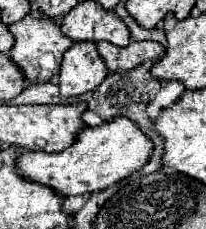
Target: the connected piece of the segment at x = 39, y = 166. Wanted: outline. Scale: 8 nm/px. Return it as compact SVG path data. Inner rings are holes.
M114 118L96 128L84 128L72 146L62 152L24 152L16 158L16 172L32 182L52 188L60 196L100 192L140 170L152 152L152 142L126 118Z

